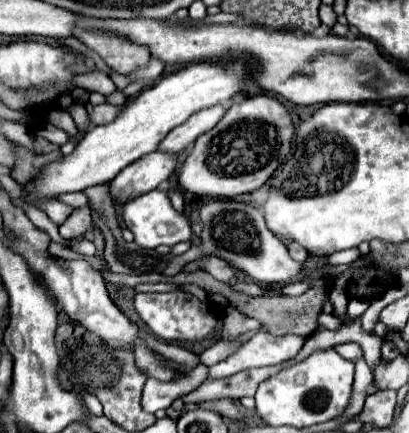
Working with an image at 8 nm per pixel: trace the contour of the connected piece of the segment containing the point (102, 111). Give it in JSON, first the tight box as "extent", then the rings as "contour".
{"extent":[89,104,119,124],"contour":[[[99,104],[99,106],[93,106],[93,112],[89,114],[89,120],[93,124],[109,124],[115,120],[119,108],[117,106],[111,106],[111,104]]]}

